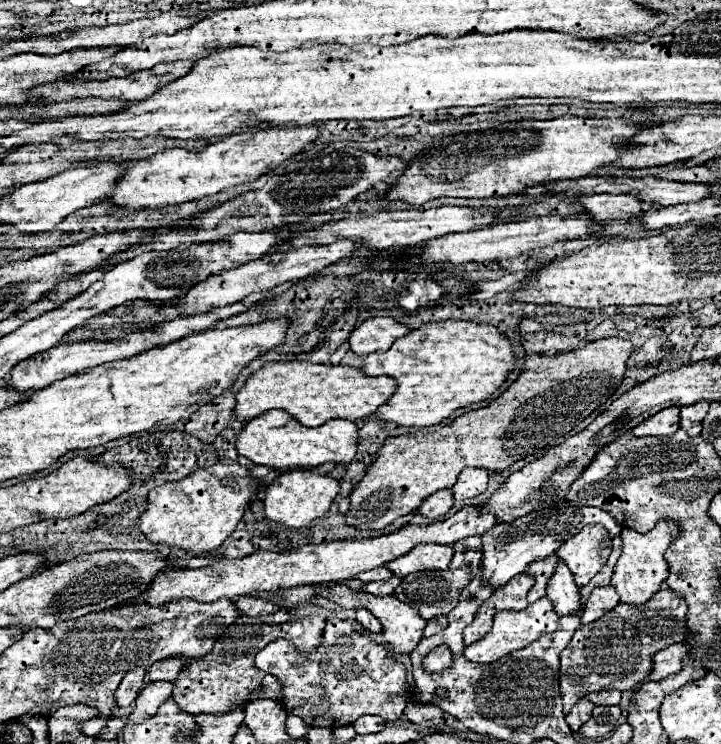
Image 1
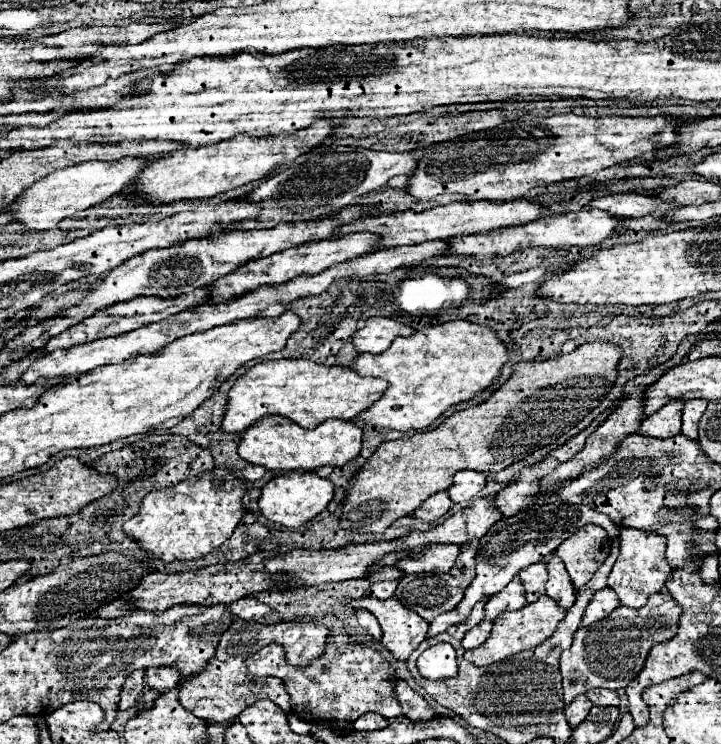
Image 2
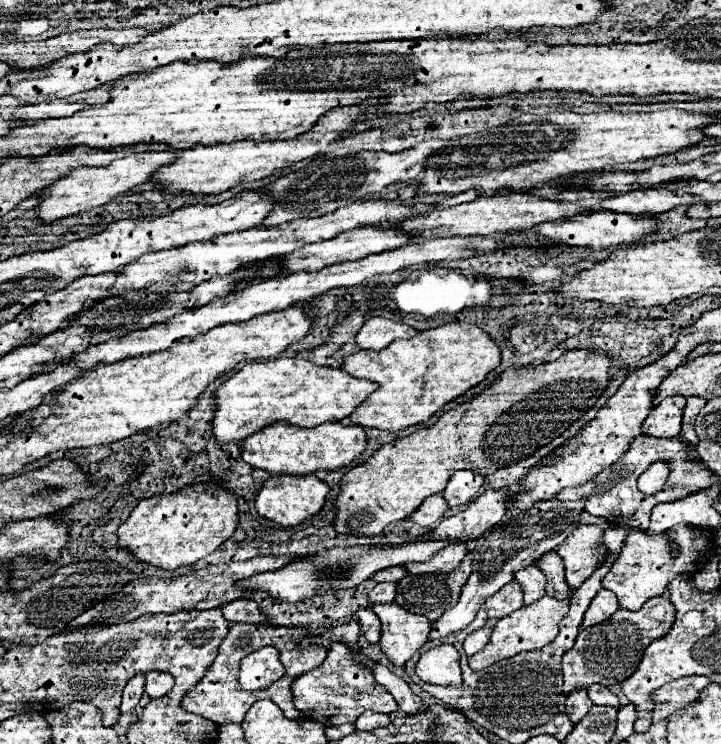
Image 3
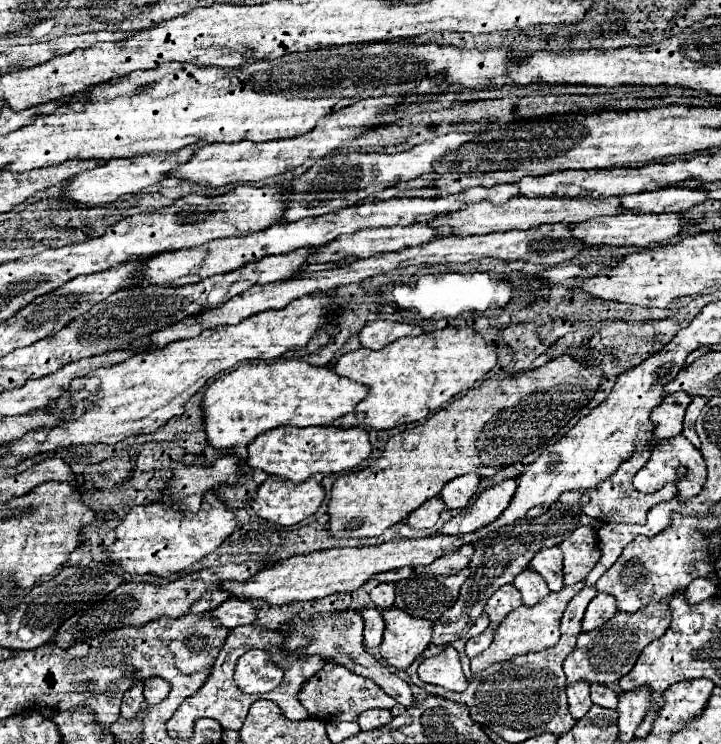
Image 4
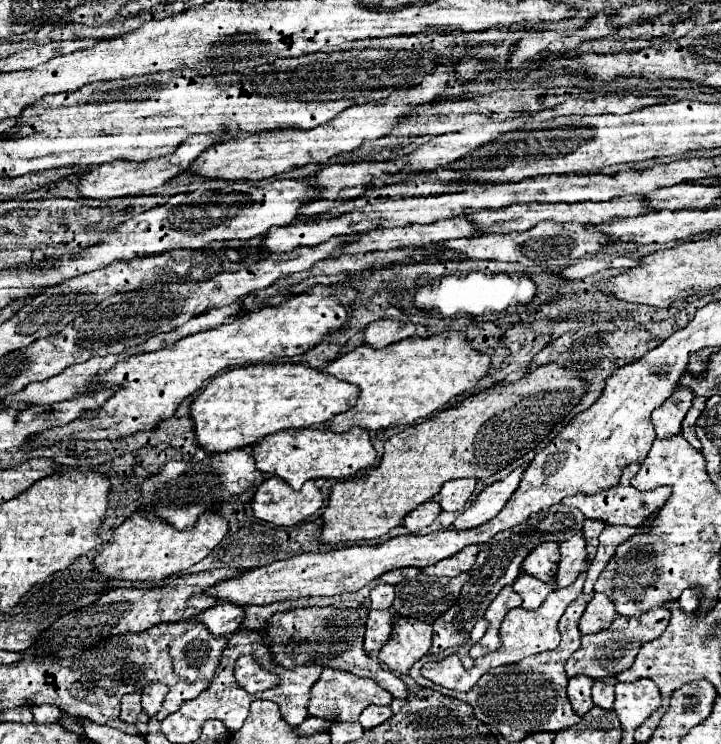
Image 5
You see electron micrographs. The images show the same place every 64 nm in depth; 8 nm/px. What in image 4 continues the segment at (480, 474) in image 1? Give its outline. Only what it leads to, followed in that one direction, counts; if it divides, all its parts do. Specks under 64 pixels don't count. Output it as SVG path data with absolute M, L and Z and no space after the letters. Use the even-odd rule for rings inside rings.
M464 474L464 476L456 476L454 480L450 480L442 492L440 498L444 500L448 510L460 510L466 508L466 504L470 502L470 498L476 494L480 484L480 476L476 474Z

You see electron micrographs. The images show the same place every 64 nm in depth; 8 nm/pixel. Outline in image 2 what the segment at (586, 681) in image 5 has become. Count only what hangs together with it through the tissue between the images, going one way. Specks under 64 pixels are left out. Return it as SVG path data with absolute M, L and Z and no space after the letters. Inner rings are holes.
M578 696L572 704L568 704L564 714L566 714L566 720L568 720L570 728L576 728L578 724L582 724L582 720L588 716L590 708L592 708L592 702L586 696Z

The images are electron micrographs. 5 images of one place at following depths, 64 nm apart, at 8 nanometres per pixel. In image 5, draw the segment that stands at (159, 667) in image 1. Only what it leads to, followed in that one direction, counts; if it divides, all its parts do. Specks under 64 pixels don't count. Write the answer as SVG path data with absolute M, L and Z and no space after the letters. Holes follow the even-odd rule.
M152 682L148 684L148 688L142 690L142 706L148 716L154 716L160 710L160 704L164 702L166 694L168 694L168 686L162 682Z

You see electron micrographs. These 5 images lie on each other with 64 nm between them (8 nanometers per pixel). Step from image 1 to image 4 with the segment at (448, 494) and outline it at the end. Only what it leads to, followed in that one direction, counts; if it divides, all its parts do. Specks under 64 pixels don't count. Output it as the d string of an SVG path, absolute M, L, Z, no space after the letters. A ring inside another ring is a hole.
M430 498L428 502L424 502L420 508L416 508L410 516L408 516L408 524L416 530L422 530L422 528L432 528L440 516L440 512L446 510L444 502L440 498Z

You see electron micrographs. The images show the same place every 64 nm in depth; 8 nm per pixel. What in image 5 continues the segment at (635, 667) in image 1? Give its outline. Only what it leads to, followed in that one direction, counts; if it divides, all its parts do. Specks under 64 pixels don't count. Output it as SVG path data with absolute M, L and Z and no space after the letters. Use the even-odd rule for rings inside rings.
M664 606L650 608L642 616L632 616L632 618L616 616L612 620L610 628L606 628L602 632L596 632L596 634L586 634L586 636L580 638L582 640L580 648L576 650L576 654L572 654L568 658L568 664L564 666L568 678L578 676L578 674L584 674L584 676L594 678L594 680L604 680L604 678L618 676L620 672L624 672L632 666L632 660L636 658L642 644L658 638L666 630L668 620L670 620L670 610L664 608Z

